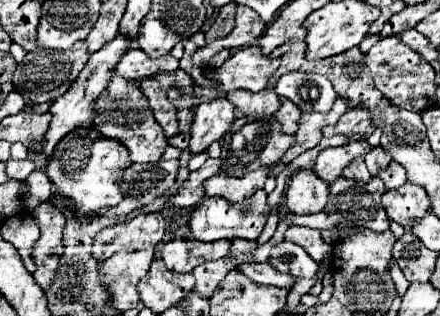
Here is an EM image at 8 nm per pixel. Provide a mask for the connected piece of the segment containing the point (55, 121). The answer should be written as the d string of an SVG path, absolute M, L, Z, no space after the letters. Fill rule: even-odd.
M117 34L117 38L113 40L113 42L109 42L105 48L101 48L99 52L95 52L95 54L91 54L91 58L89 58L89 62L87 62L87 66L85 66L85 70L79 74L79 78L75 80L75 84L63 94L63 96L59 96L53 104L51 104L51 124L49 124L49 130L47 130L47 136L45 136L45 148L43 148L43 154L45 154L45 158L49 160L51 158L51 152L53 152L53 148L55 148L55 144L63 138L63 136L67 136L67 132L73 132L75 128L87 128L89 126L89 122L91 122L91 118L93 118L93 104L95 104L95 100L103 94L103 88L107 88L107 84L109 84L109 76L111 76L111 68L115 68L115 64L119 62L119 58L123 56L123 52L127 52L129 50L129 46L131 46L131 42L129 40L125 40L125 36L123 34Z

